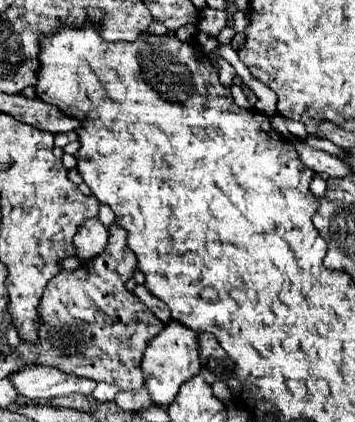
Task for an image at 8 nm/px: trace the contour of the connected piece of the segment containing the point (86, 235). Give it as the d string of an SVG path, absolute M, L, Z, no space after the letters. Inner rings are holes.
M99 219L87 221L73 239L75 257L81 261L95 259L95 255L101 255L101 251L105 251L107 237L109 237L109 231L99 223Z

